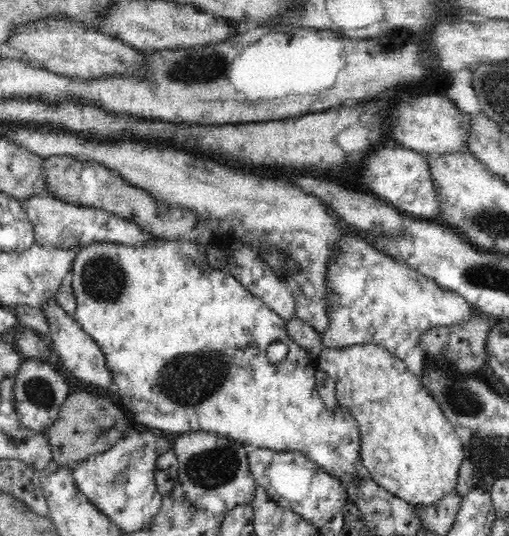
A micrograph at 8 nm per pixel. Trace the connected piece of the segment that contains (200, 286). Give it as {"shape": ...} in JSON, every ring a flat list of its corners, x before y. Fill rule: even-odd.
{"shape":[[151,236,142,242,129,242,128,244,115,242,115,240,97,240,96,242,90,243,87,247,82,247,78,251,78,255,74,260,74,264,72,267,72,272,70,274,70,280,73,284,73,288,75,288,75,294,77,294,77,313,75,313,75,318,79,320,79,323,95,338,95,341,101,347,101,350,105,352,105,357,107,360,107,365,112,373,112,383,117,386,117,393,119,393,119,397,121,397,121,403,131,411,134,415,134,418,137,419,139,423,143,423,143,425,147,425,150,428,155,428,160,431,168,431,178,434,184,434,187,432,196,432,196,431,213,431,219,432,221,435,233,436,233,439,244,442,248,445,249,448,265,448,269,450,290,450,293,452,297,452,299,454,305,455,308,459,315,464,320,470,325,472,325,474,331,475,331,477,337,479,341,482,345,487,349,485,361,485,363,481,365,481,365,473,363,471,367,471,368,468,364,465,364,452,363,452,363,432,361,432,361,424,359,424,359,420,357,420,357,416,351,413,351,408,349,408,349,404,345,404,345,402,341,402,341,400,336,400,334,406,329,408,329,404,323,400,321,394,317,391,316,384,316,370,319,368,319,358,315,356,315,354,311,354,311,350,309,348,304,348,301,344,297,344,295,340,290,338,288,331,286,330,285,320,277,313,274,312,271,308,267,307,267,304,262,300,250,294,241,282,237,280,230,271,226,269,213,269,207,260,207,244,205,242,201,242,201,240,191,239,191,238,173,238,173,239,165,239,157,236],[276,341,284,341,289,345,289,355,287,359,283,363,269,363,267,361,266,349,268,345]]}

